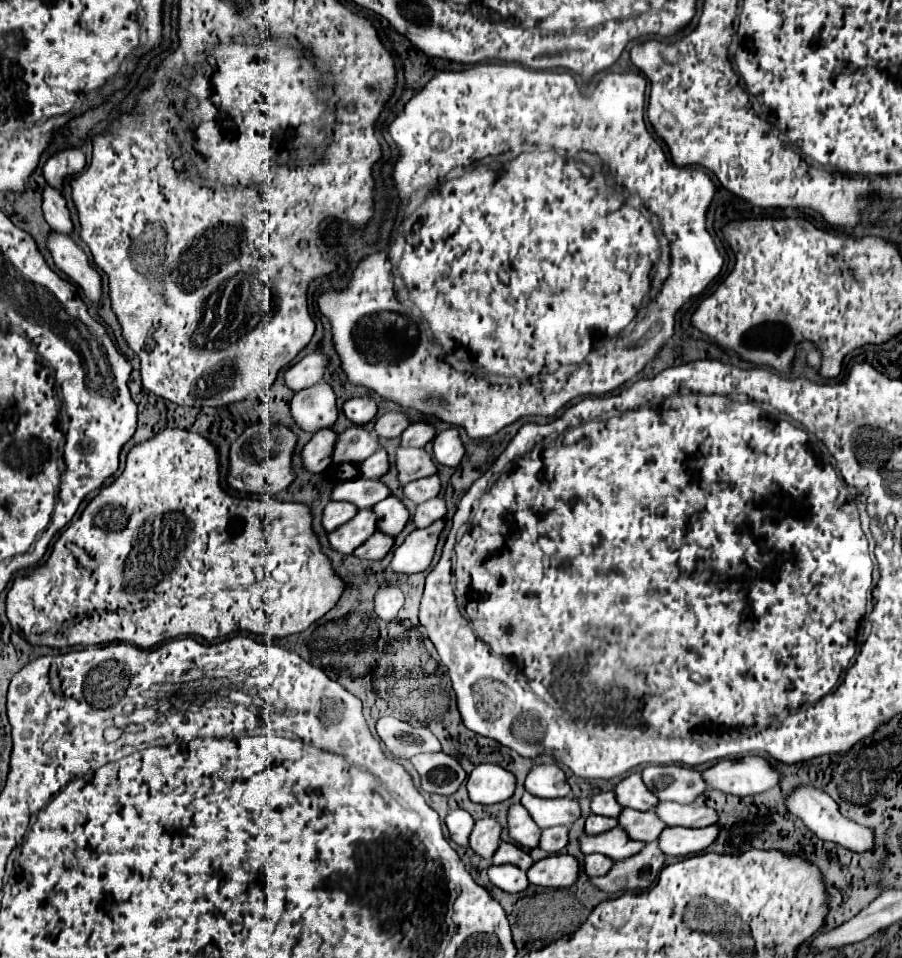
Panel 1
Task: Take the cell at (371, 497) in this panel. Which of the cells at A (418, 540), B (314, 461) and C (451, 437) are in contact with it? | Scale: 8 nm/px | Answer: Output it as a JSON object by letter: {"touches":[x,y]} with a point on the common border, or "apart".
{"A":"apart","B":"apart","C":"apart"}

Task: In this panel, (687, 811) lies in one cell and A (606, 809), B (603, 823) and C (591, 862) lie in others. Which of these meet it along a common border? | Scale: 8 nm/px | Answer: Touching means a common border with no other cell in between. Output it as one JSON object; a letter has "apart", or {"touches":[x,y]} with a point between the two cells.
{"A":"apart","B":"apart","C":"apart"}

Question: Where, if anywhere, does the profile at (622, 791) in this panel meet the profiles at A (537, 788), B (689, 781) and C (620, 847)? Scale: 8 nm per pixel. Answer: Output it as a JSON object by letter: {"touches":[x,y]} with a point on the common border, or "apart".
{"A":"apart","B":{"touches":[647,787]},"C":"apart"}

